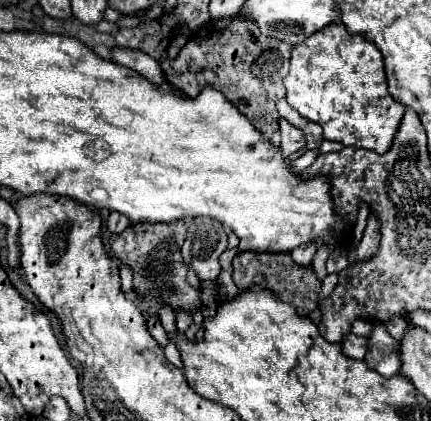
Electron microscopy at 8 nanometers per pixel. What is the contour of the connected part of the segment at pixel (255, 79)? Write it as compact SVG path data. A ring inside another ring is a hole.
M212 19L190 37L174 61L166 59L160 67L166 81L188 97L196 97L204 89L204 83L220 91L242 115L248 117L256 131L270 139L278 131L280 117L276 101L286 95L282 79L288 75L292 47L274 39L268 43L270 39L258 33L260 29L250 19Z

